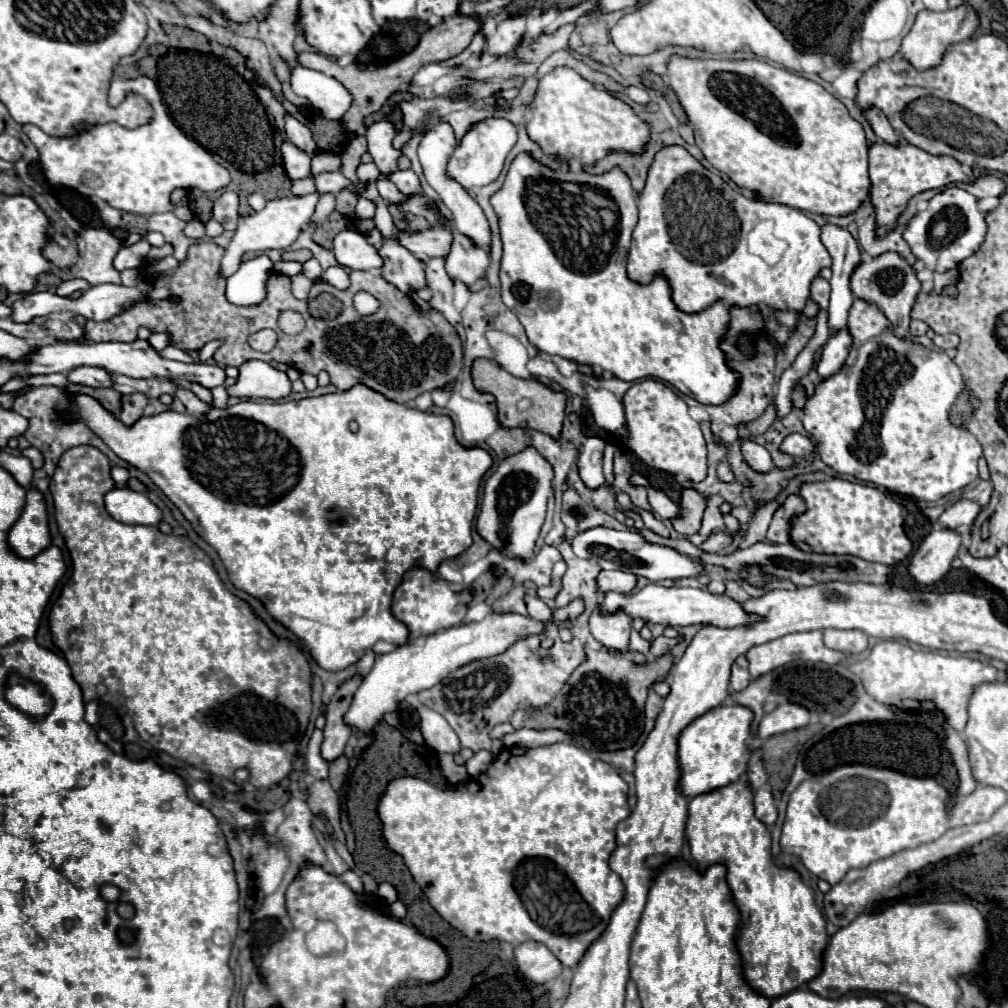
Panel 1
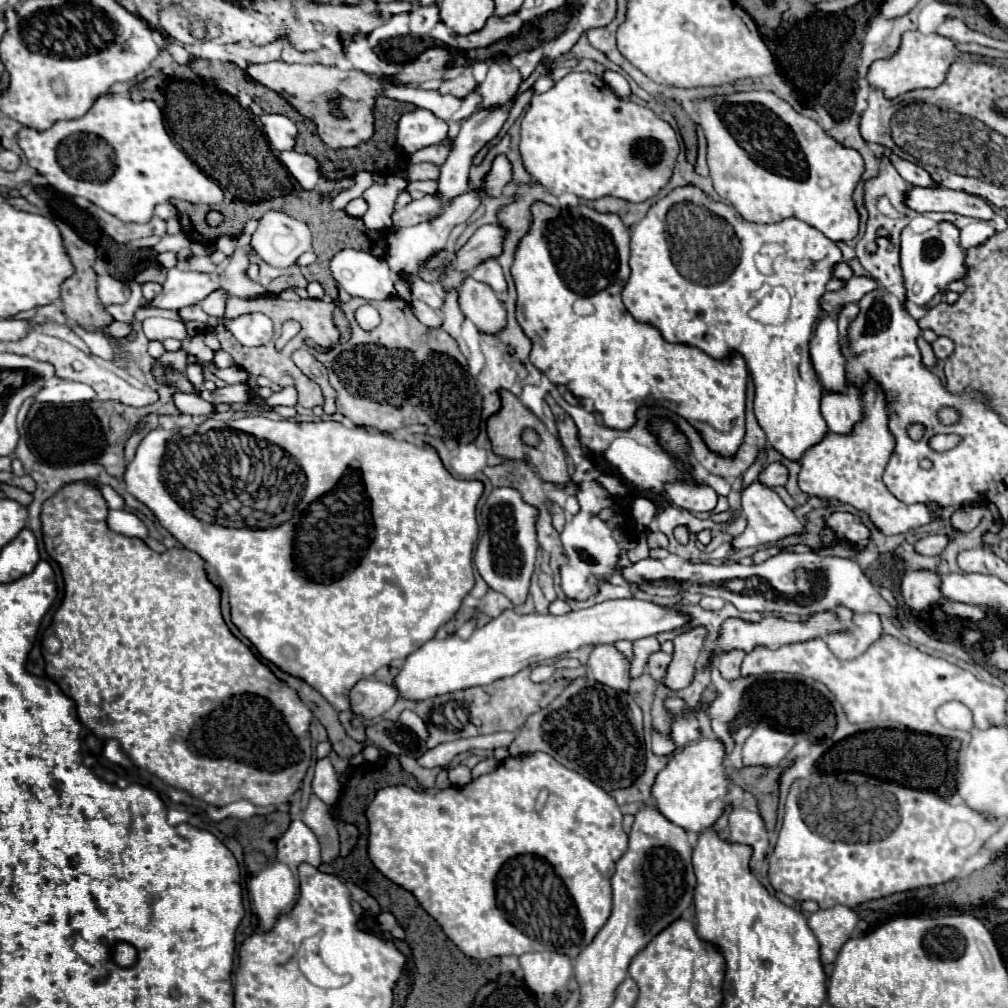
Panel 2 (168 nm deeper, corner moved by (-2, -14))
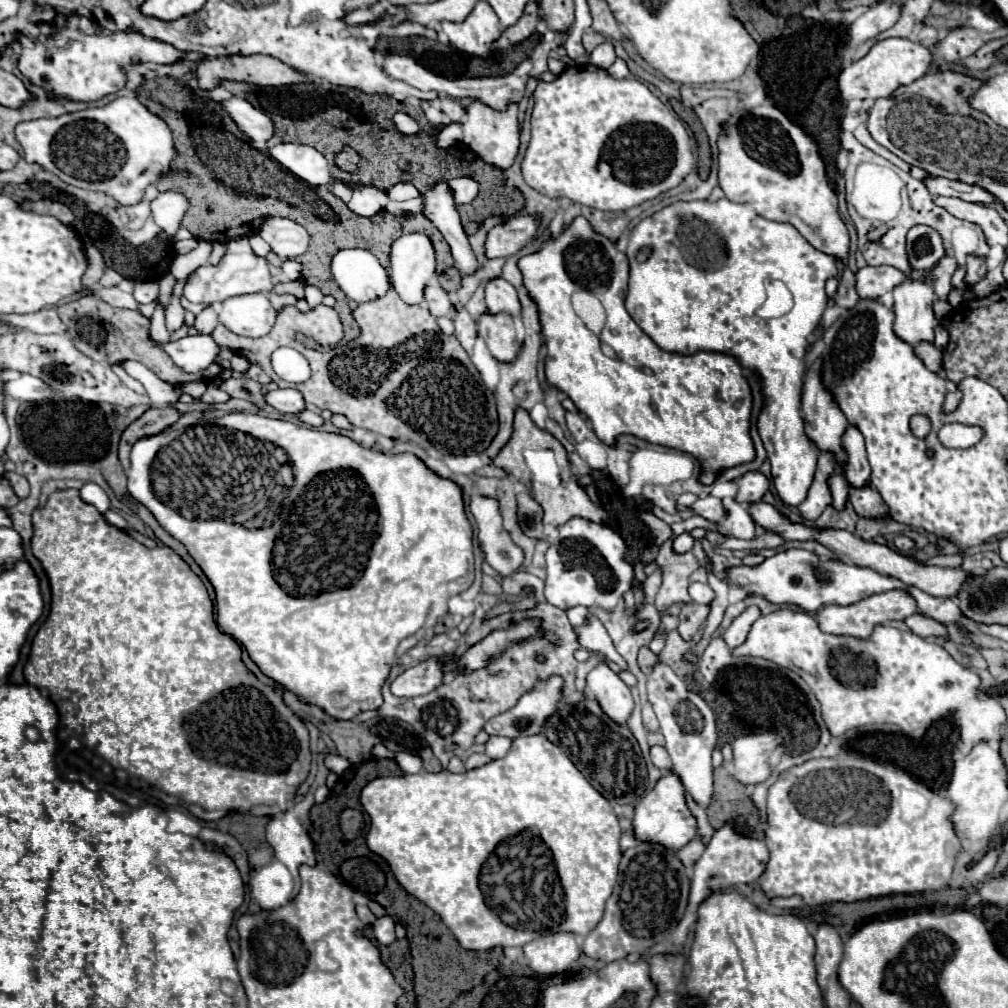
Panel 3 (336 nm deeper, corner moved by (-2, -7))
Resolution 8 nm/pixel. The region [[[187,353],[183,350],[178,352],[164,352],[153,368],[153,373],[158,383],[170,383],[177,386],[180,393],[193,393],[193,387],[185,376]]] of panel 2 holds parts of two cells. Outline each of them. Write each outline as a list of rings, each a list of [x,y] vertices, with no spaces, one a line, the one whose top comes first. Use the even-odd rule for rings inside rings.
[[[178,350],[178,352],[164,352],[158,361],[161,367],[164,369],[172,369],[177,372],[185,374],[186,367],[188,367],[189,362],[187,361],[187,353],[183,350]]]
[[[158,362],[154,365],[153,373],[159,384],[170,383],[173,386],[177,386],[180,393],[193,393],[192,384],[188,381],[185,374],[172,369],[164,369]]]

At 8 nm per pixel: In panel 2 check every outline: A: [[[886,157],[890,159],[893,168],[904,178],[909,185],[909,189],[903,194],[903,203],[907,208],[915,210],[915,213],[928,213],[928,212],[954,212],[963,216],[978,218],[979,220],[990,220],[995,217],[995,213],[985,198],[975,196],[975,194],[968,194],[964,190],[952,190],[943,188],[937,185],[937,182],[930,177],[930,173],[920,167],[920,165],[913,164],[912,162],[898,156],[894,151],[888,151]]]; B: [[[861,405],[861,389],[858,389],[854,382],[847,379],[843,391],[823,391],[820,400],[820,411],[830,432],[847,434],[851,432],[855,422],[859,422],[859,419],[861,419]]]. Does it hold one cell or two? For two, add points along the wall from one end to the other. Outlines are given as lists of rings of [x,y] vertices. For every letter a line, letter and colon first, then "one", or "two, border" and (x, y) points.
A: two, border (909, 185), (923, 186), (937, 185)
B: one

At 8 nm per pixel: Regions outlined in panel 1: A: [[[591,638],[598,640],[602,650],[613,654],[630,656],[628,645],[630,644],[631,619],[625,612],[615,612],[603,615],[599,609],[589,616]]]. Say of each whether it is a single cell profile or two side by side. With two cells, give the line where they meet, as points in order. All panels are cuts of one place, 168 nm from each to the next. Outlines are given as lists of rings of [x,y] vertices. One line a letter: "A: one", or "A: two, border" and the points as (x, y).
A: one

